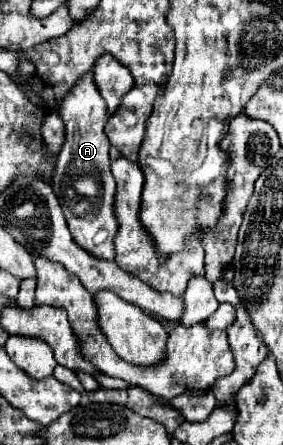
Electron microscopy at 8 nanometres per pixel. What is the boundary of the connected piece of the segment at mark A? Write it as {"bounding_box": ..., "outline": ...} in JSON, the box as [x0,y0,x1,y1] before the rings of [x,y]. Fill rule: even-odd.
{"bounding_box":[51,74,119,262],"outline":[[[87,74],[69,90],[69,94],[63,100],[59,114],[65,124],[65,142],[57,156],[57,168],[53,174],[51,188],[61,202],[73,240],[91,256],[113,262],[113,236],[119,226],[113,212],[115,180],[109,170],[111,144],[103,132],[107,124],[107,106],[103,106],[103,98],[99,98],[97,92],[99,90],[95,90],[93,76]]]}

